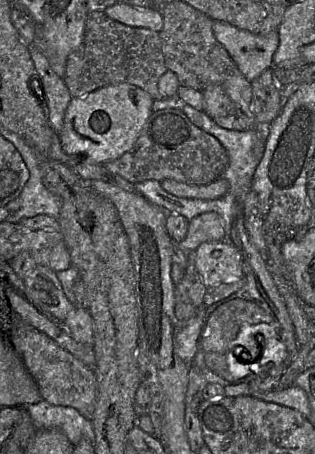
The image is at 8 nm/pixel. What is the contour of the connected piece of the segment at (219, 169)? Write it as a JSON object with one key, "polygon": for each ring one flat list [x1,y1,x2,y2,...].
{"polygon":[[180,109,153,112,133,147,103,167,130,183,173,179,189,185,207,185,223,178,229,162,228,154,212,135,195,126]]}

